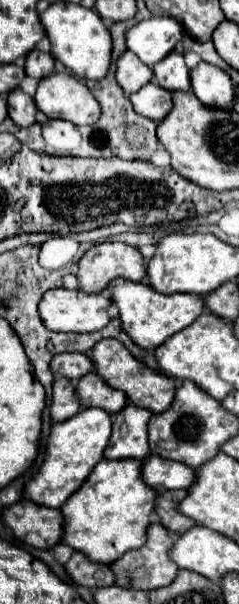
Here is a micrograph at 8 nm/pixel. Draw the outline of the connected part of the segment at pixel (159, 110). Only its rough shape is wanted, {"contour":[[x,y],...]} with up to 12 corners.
{"contour":[[148,82],[130,96],[156,122],[172,110],[172,92]]}

